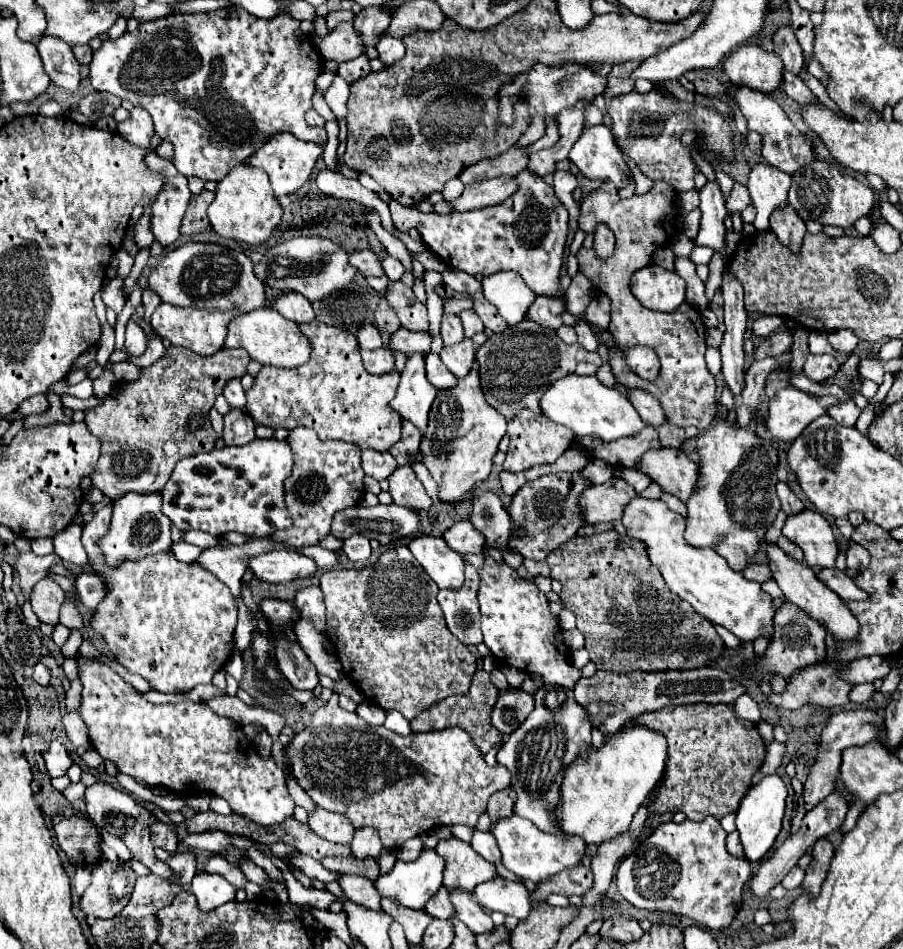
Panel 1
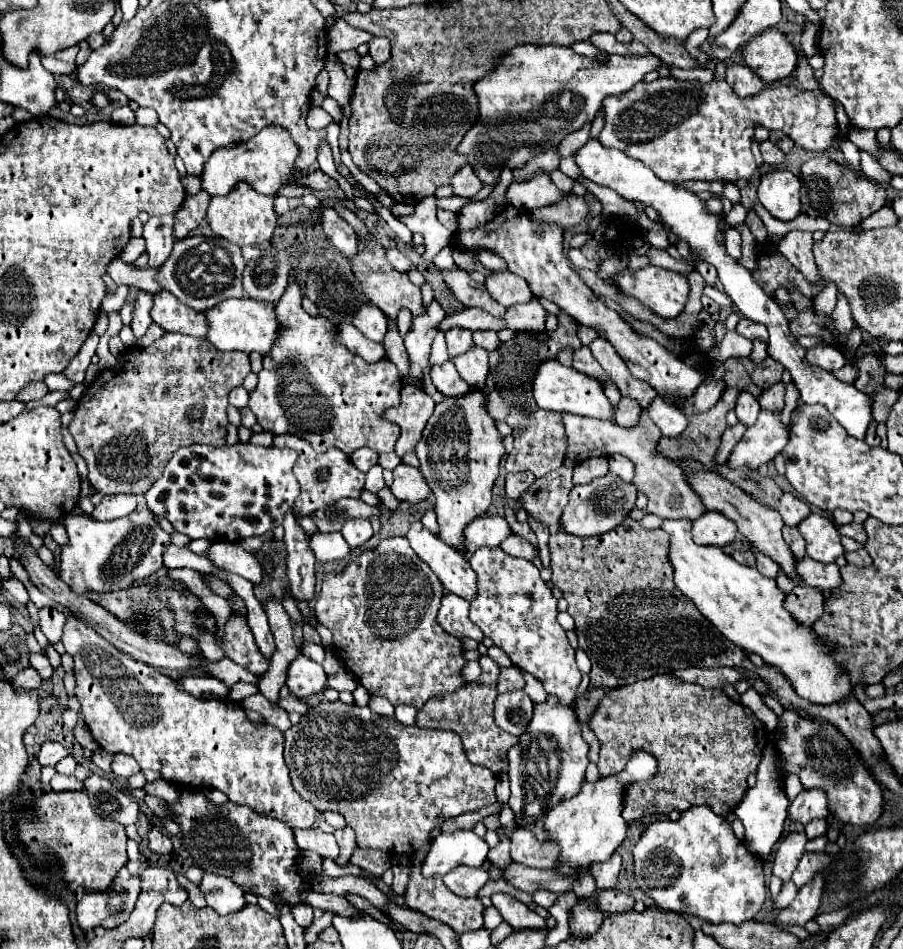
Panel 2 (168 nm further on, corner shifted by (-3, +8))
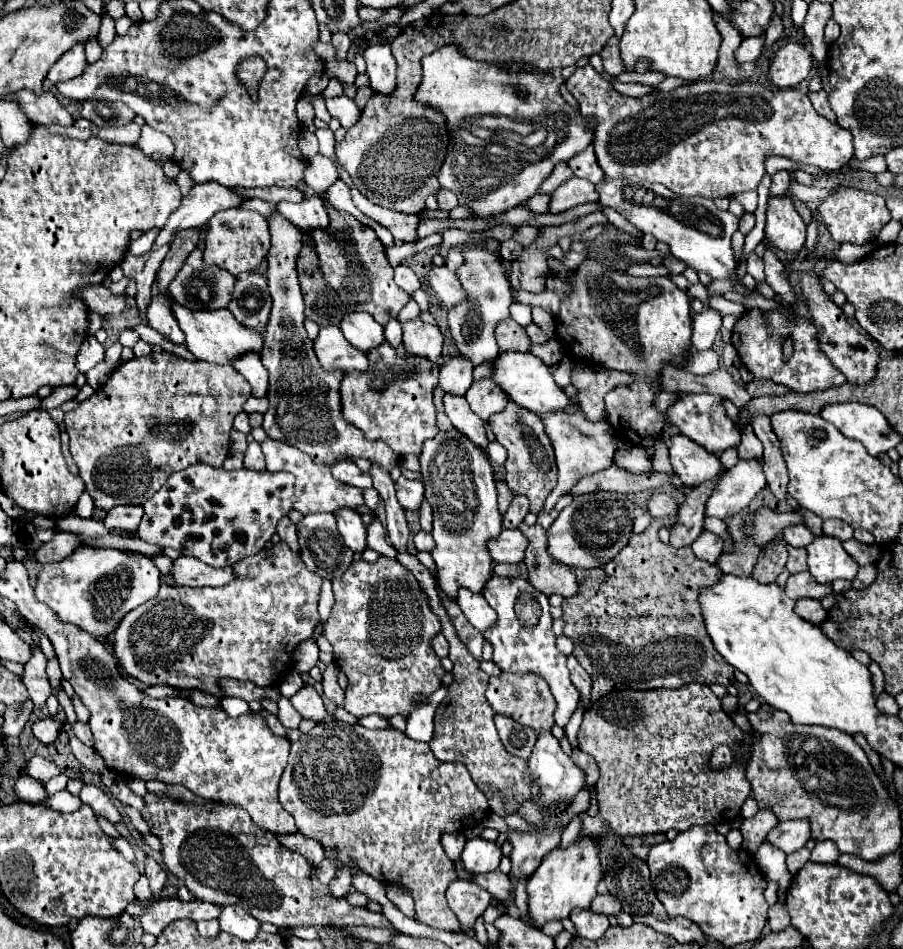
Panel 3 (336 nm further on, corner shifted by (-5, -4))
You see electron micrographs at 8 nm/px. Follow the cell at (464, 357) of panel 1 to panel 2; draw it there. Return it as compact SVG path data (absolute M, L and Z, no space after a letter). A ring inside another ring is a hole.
M472 346L464 356L456 356L452 360L458 374L474 388L484 388L486 376L488 376L488 352L480 346Z

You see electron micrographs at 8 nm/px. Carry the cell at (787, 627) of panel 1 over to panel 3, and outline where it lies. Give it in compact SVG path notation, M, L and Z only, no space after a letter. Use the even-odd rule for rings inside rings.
M800 598L796 602L796 614L804 620L810 620L812 624L822 624L828 616L828 612L822 608L820 600L812 600L812 598Z

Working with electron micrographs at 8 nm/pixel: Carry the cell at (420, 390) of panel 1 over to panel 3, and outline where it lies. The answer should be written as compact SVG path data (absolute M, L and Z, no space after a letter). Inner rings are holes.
M420 318L402 322L402 342L410 354L422 358L440 358L442 354L442 334L438 326L424 324Z

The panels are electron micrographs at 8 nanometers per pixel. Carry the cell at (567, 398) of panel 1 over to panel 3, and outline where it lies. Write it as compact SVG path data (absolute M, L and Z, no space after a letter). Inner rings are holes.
M500 352L492 362L492 376L490 378L504 390L504 394L512 402L516 402L522 408L528 408L536 414L556 412L556 410L566 410L566 412L580 410L580 406L574 404L572 398L568 398L562 392L562 388L556 386L550 368L530 352L526 352L526 354L522 354L522 352Z

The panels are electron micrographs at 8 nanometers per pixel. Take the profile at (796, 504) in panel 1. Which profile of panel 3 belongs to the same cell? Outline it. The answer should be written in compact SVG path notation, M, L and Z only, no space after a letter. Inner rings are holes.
M796 524L796 526L786 526L784 528L784 538L790 546L794 548L806 548L810 544L810 540L814 540L812 532L804 526L804 524Z

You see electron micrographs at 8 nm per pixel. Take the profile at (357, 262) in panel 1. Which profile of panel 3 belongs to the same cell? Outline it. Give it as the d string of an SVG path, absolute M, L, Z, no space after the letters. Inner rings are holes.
M306 196L302 202L278 202L276 210L286 216L292 224L296 224L302 232L312 228L328 228L328 214L320 196Z

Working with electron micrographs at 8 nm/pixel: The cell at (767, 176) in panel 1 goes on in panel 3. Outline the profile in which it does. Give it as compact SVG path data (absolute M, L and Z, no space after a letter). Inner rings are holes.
M790 198L768 200L766 218L766 236L755 248L755 253L762 257L767 246L774 246L782 252L798 254L806 240L806 224L792 206Z

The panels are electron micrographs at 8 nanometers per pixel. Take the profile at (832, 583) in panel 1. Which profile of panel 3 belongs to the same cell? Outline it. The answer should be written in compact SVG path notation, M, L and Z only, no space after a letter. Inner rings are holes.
M798 572L792 574L786 582L786 594L792 600L800 600L800 598L824 598L828 594L832 594L832 584L818 584L810 572Z

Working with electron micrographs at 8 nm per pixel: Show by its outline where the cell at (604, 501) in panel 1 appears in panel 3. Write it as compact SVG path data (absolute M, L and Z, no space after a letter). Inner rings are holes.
M594 492L576 496L546 530L548 554L570 568L602 568L602 564L608 564L628 544L632 522L634 506L624 494Z

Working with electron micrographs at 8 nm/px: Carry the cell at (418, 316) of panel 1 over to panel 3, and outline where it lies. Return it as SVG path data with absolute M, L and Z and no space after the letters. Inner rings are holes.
M328 206L326 210L330 216L330 232L310 232L324 282L326 286L334 288L334 292L340 296L340 302L348 310L370 312L374 320L384 326L388 320L396 318L398 312L408 304L410 294L402 292L402 288L394 284L394 270L388 264L388 258L384 254L386 250L376 232L370 226L358 222L348 212L340 212L332 206Z

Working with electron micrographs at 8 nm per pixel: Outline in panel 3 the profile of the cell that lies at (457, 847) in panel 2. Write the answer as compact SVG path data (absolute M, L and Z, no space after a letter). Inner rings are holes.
M472 838L466 842L466 848L462 852L462 864L468 874L484 874L496 870L502 856L502 848L496 842Z

